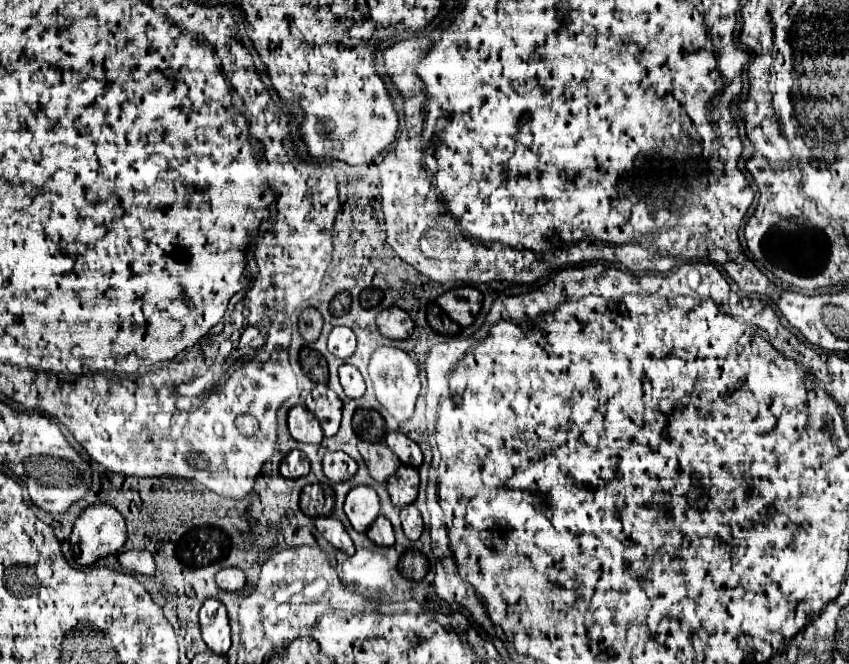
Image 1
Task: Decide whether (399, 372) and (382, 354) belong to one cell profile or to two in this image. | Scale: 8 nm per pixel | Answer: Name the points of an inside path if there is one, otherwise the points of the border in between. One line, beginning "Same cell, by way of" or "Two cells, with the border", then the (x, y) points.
Same cell, by way of (389, 365)

